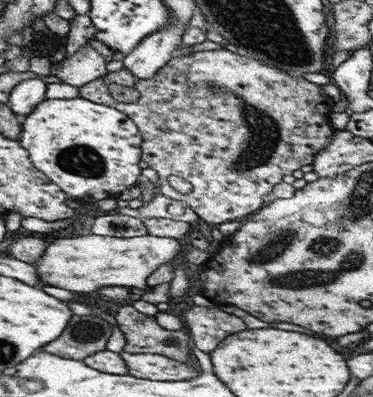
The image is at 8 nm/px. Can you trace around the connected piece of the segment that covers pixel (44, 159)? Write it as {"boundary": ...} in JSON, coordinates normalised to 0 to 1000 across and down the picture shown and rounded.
{"boundary":[[[233,247],[118,249],[56,300],[51,363],[75,380],[86,413],[142,451],[188,499],[252,509],[295,499],[300,489],[359,469],[383,423],[375,423],[375,363],[381,335],[359,305],[314,270],[284,267]]]}

